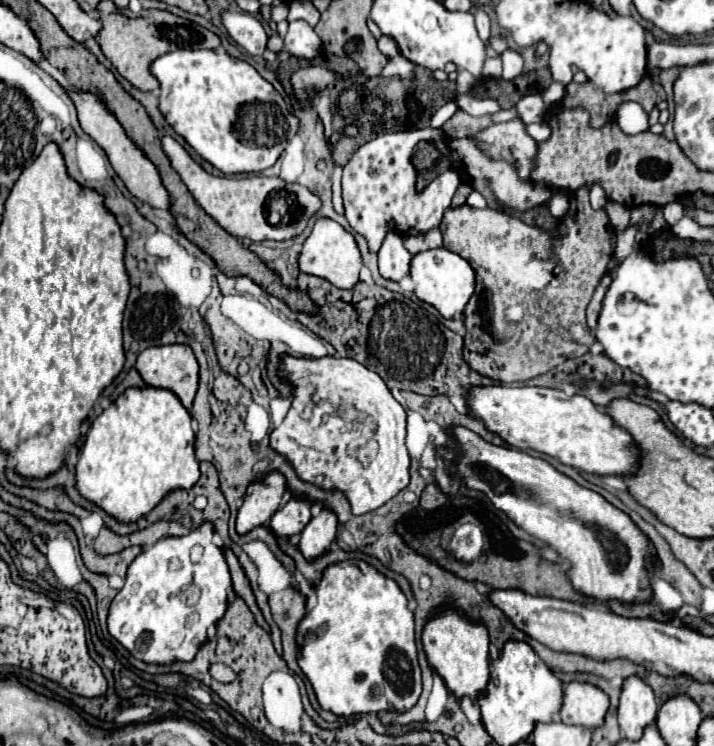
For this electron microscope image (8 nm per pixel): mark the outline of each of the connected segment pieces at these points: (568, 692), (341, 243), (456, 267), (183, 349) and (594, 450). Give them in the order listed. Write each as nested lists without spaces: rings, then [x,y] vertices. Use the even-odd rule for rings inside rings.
[[[577,681],[565,685],[565,699],[561,707],[563,723],[597,729],[605,723],[607,709],[609,709],[609,697],[595,685]]]
[[[321,217],[315,221],[309,237],[305,239],[301,253],[299,253],[299,269],[309,275],[323,277],[331,281],[339,289],[351,289],[359,281],[359,271],[361,271],[361,253],[357,249],[357,243],[351,233],[347,233],[337,221]]]
[[[443,247],[439,249],[427,249],[423,253],[415,253],[413,263],[409,263],[409,277],[415,283],[413,293],[433,305],[443,317],[461,317],[465,303],[469,301],[469,297],[475,291],[475,271],[471,269],[471,265],[461,259],[457,253],[447,251]]]
[[[161,345],[161,347],[149,347],[139,353],[135,369],[139,371],[141,379],[147,387],[161,387],[167,391],[173,391],[177,399],[181,399],[185,409],[191,409],[193,397],[197,393],[197,381],[199,381],[199,365],[189,345]]]
[[[487,385],[471,387],[465,395],[471,417],[483,419],[485,427],[517,449],[535,449],[579,471],[593,475],[631,475],[639,469],[639,451],[627,431],[617,427],[587,397],[567,395],[551,387]]]

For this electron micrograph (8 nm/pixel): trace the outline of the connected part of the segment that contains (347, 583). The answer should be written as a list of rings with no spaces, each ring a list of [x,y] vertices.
[[[343,561],[343,563],[327,567],[323,579],[317,583],[315,589],[317,589],[317,605],[311,611],[307,611],[305,619],[301,621],[301,625],[297,629],[297,641],[299,641],[299,667],[307,675],[307,679],[311,681],[313,689],[317,693],[319,705],[325,711],[331,711],[339,717],[349,717],[349,715],[359,715],[359,713],[379,713],[379,711],[397,711],[397,713],[409,711],[419,701],[419,695],[421,695],[421,669],[419,669],[419,663],[417,663],[413,613],[407,607],[407,597],[401,593],[399,585],[395,581],[387,579],[385,575],[377,573],[365,561]]]

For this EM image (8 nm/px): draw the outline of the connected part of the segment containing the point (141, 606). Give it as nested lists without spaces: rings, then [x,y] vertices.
[[[205,523],[189,531],[189,535],[161,537],[127,567],[125,585],[109,607],[107,631],[135,659],[153,665],[193,661],[199,647],[209,639],[209,627],[223,619],[231,575],[213,535],[213,525]]]

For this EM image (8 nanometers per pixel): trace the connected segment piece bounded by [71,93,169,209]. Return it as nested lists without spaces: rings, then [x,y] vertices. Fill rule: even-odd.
[[[77,93],[77,95],[71,95],[75,107],[77,107],[77,113],[79,113],[79,123],[83,127],[83,131],[105,151],[113,171],[119,175],[119,179],[125,183],[125,187],[129,189],[131,195],[139,197],[141,201],[147,201],[155,207],[161,207],[161,209],[169,209],[169,195],[161,183],[161,177],[159,177],[159,171],[155,169],[155,165],[135,147],[135,143],[127,137],[125,129],[119,125],[119,121],[115,119],[115,115],[111,115],[107,111],[107,107],[93,95],[93,93]]]

